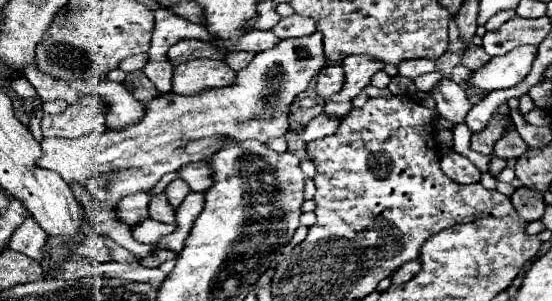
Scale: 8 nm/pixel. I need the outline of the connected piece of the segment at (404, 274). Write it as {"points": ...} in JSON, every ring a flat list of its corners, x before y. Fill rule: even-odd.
{"points":[[412,259,412,261,408,261,408,263,404,263,394,275,392,275,392,283,394,285,404,285,404,283,408,283,418,271,420,271,420,259]]}

